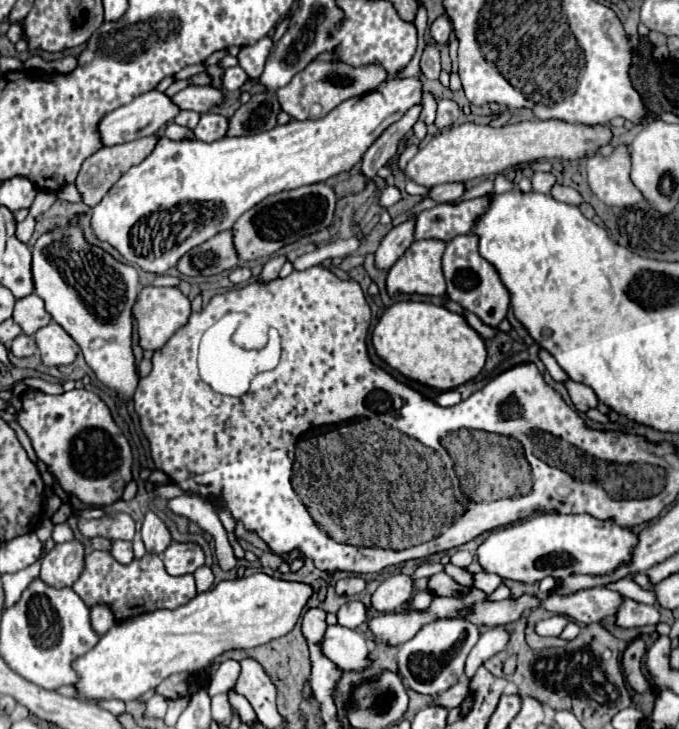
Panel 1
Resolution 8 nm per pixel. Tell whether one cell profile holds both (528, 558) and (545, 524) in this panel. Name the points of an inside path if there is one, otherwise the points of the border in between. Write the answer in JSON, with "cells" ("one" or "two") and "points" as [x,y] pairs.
{"cells":"one","points":[[532,541]]}

